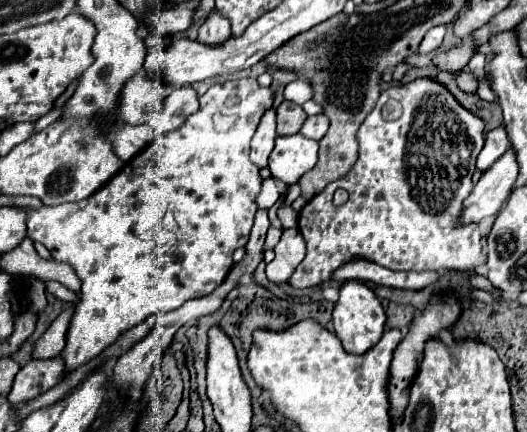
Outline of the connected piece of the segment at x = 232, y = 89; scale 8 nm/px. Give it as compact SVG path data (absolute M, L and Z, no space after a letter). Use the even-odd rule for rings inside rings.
M246 77L246 79L236 79L236 81L226 81L226 83L216 83L212 85L202 97L200 97L200 109L196 115L190 115L184 125L176 131L164 133L158 139L154 139L140 155L136 155L132 161L128 161L120 173L116 173L102 189L98 189L96 193L92 193L90 197L78 201L78 203L62 203L56 207L40 207L40 209L30 209L26 207L26 217L28 217L28 237L32 241L40 241L50 255L60 261L60 263L70 263L76 271L76 275L82 281L82 289L80 289L80 303L76 305L76 313L70 319L70 327L66 333L66 347L60 353L66 373L74 371L76 367L96 359L106 347L110 347L124 331L132 329L134 325L142 323L148 315L152 313L166 313L166 311L174 311L178 309L184 301L190 301L192 297L202 297L204 293L212 293L212 289L216 289L216 285L220 285L220 281L224 281L224 277L228 275L228 269L232 267L232 253L238 247L244 247L254 223L254 215L256 215L256 193L260 191L262 185L262 177L256 169L256 165L252 165L248 153L250 153L250 139L256 133L256 127L262 119L262 115L272 109L274 105L274 89L270 87L260 87L258 81L254 77ZM216 117L222 117L222 125L216 127Z

